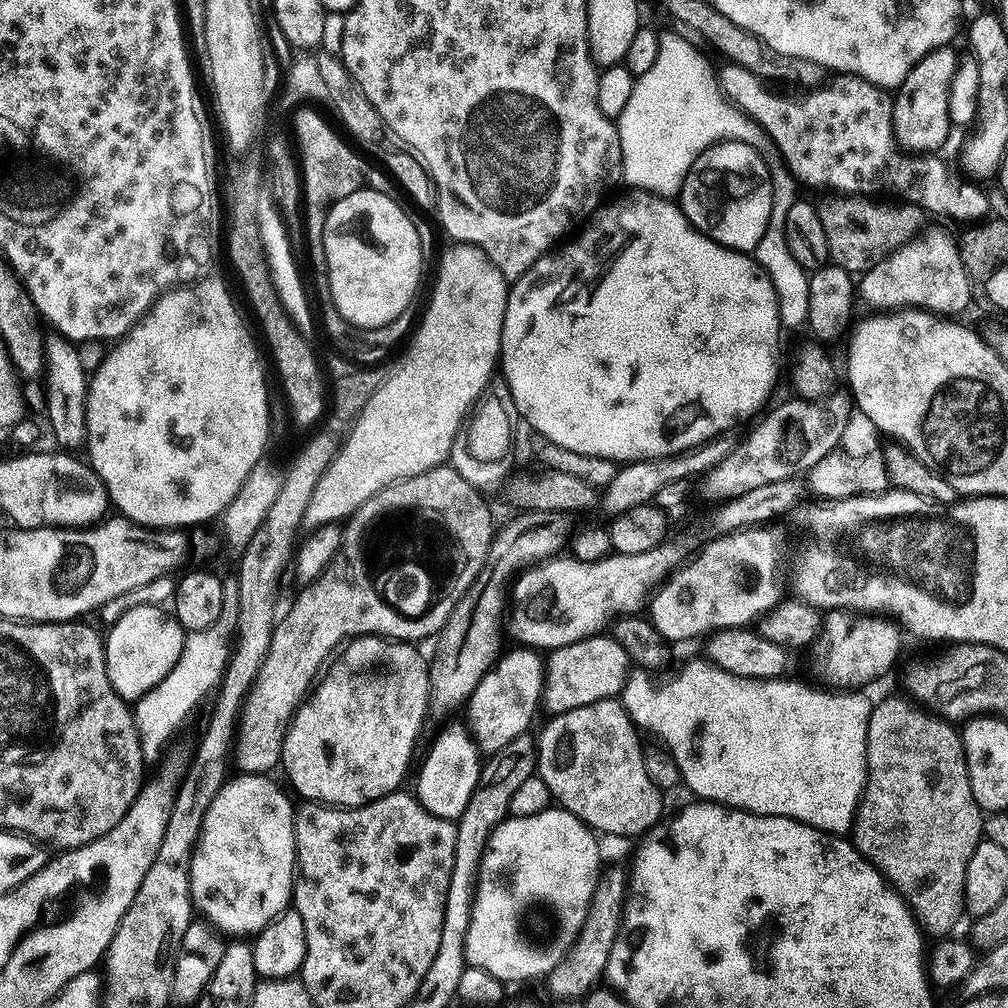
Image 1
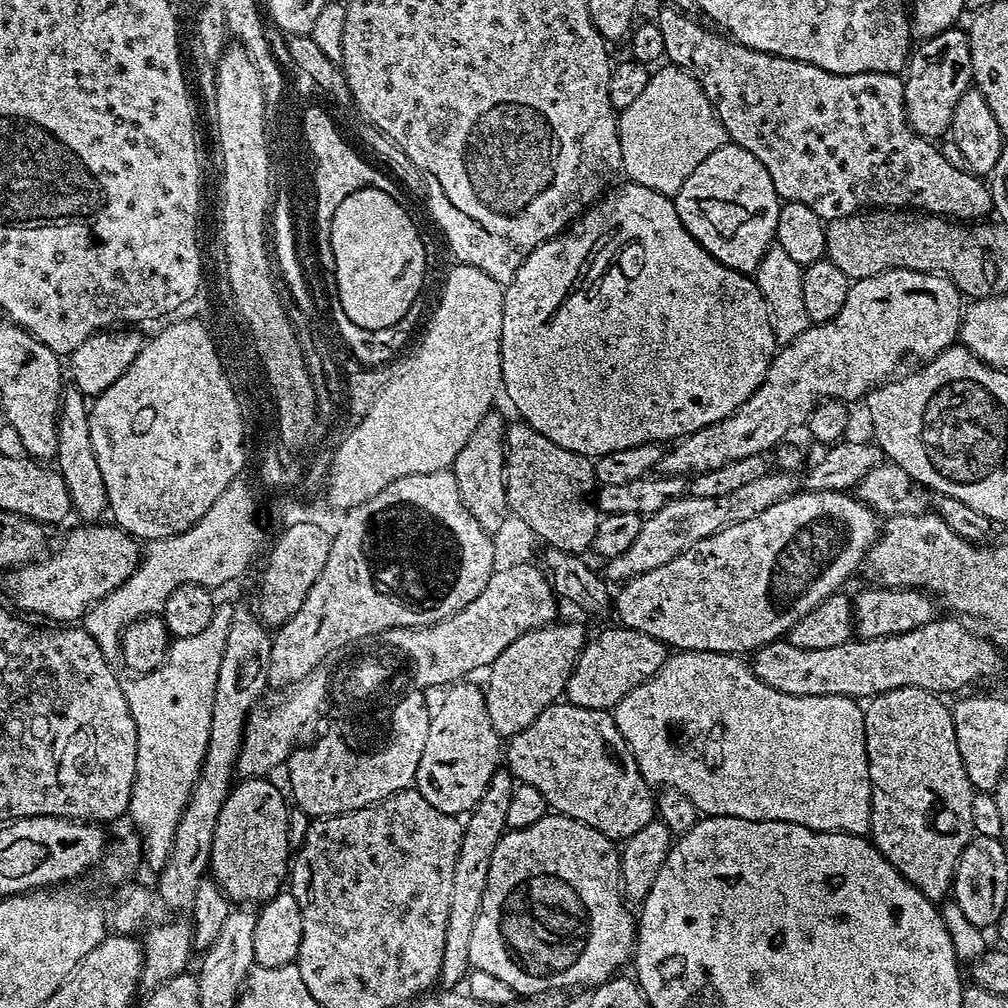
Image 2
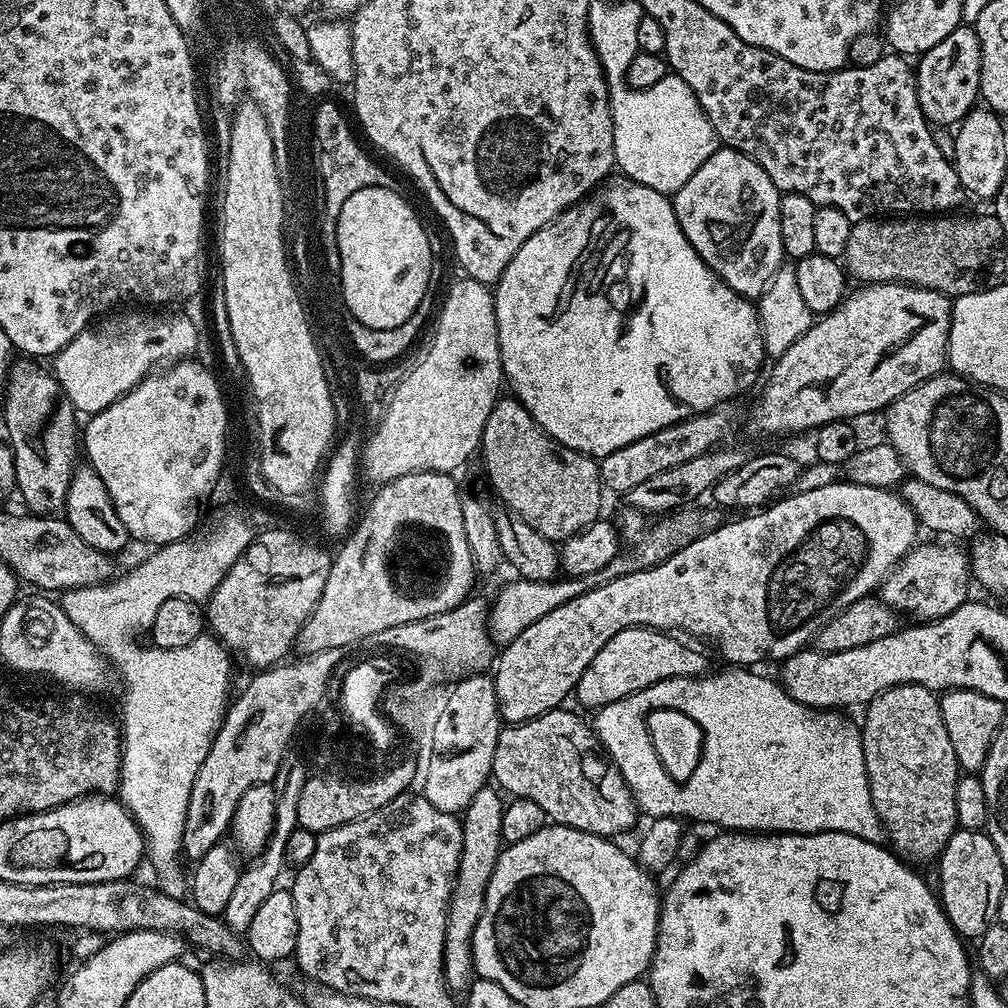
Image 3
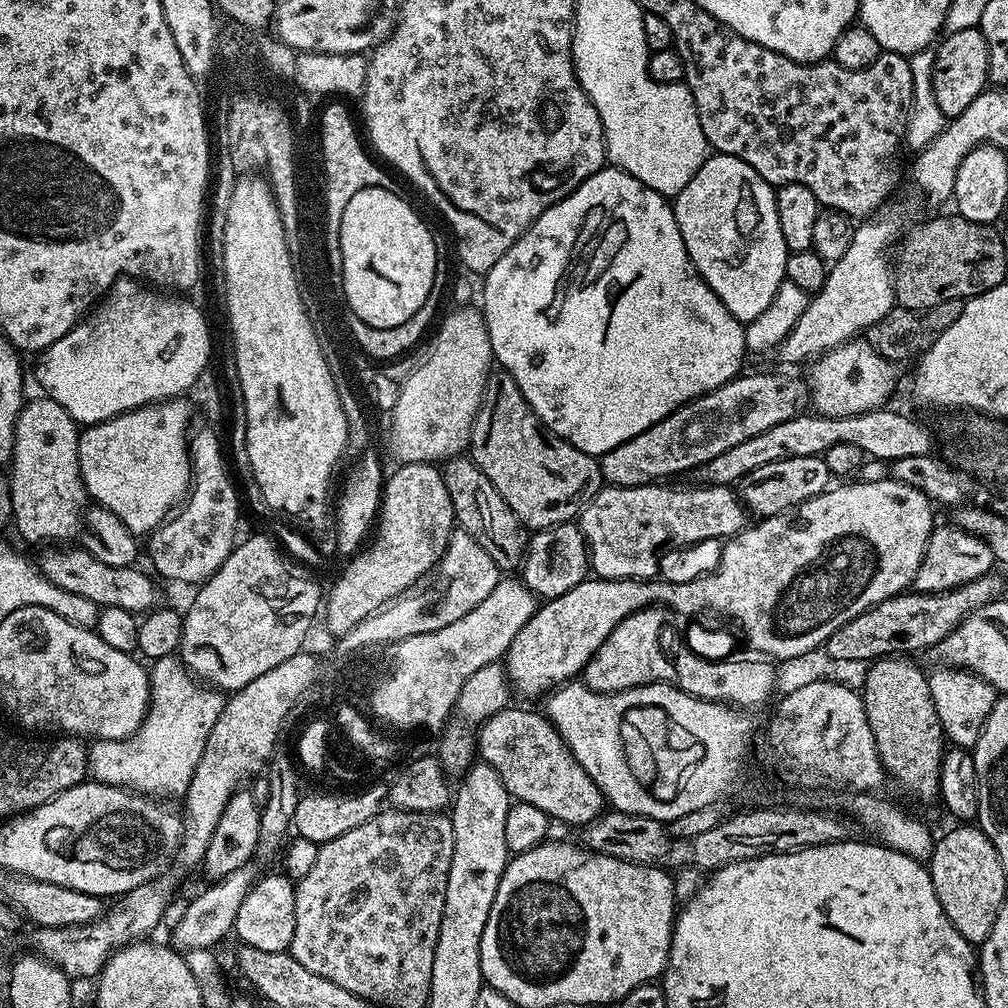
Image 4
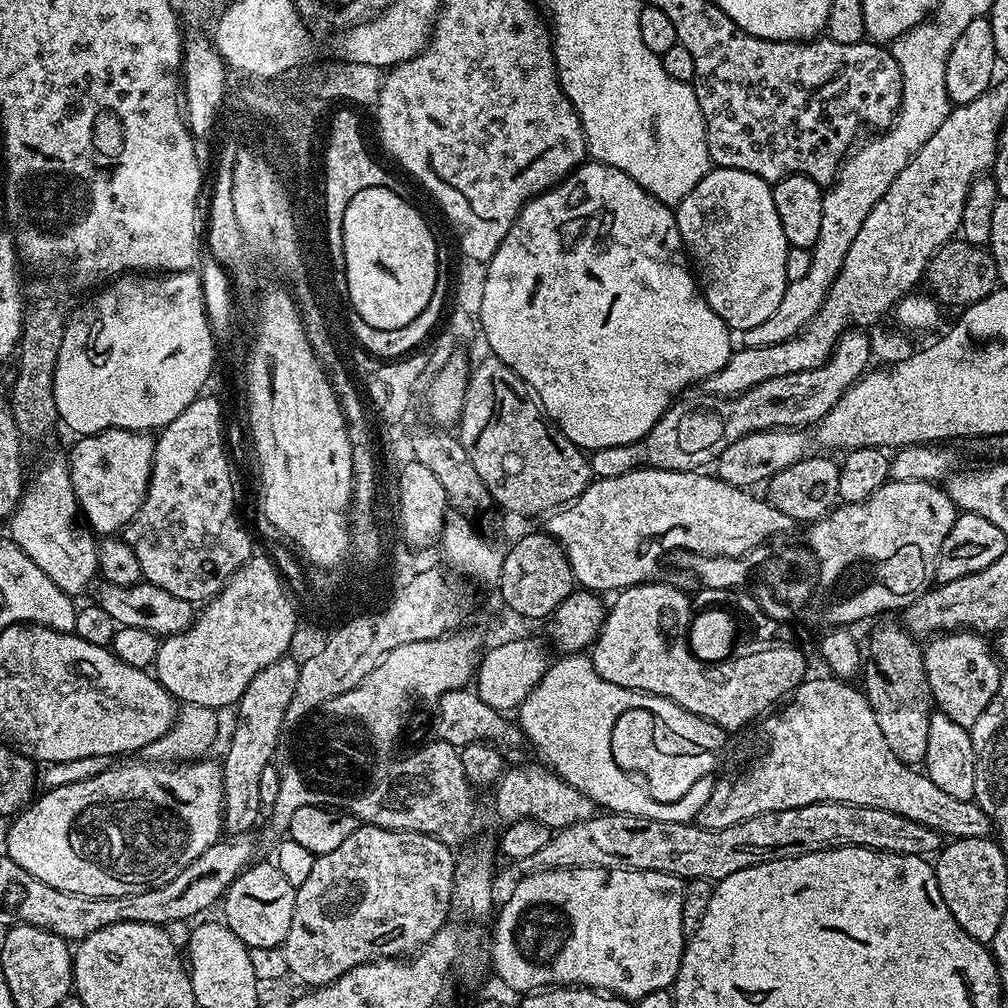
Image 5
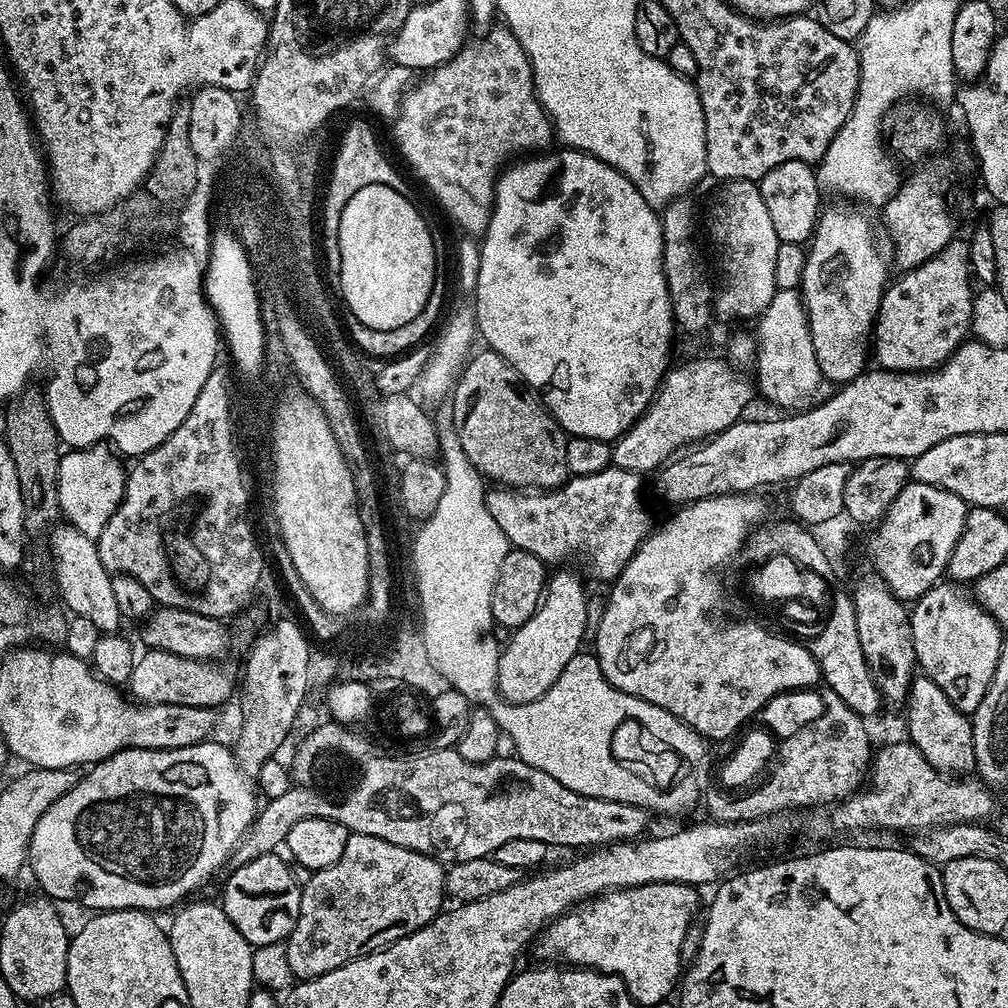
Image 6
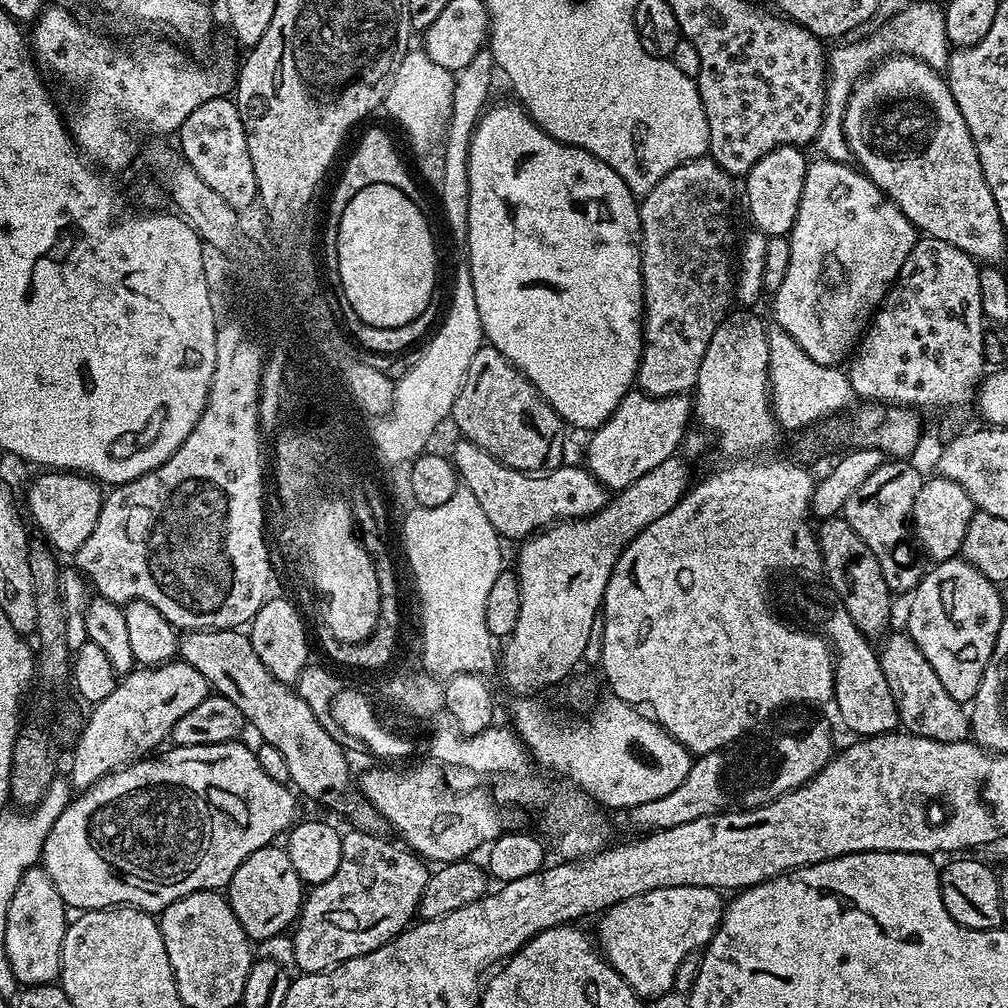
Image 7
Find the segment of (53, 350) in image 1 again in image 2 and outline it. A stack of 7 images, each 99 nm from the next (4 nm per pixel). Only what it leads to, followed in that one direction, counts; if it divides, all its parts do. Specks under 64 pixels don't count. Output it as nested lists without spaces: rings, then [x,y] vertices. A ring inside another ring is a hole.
[[[75,386],[65,387],[60,394],[60,412],[56,416],[58,446],[54,457],[55,467],[64,479],[68,497],[72,499],[71,511],[81,516],[81,521],[96,522],[109,511],[106,482],[102,482],[102,470],[98,470],[98,458],[94,458],[94,446],[90,446],[89,401]]]

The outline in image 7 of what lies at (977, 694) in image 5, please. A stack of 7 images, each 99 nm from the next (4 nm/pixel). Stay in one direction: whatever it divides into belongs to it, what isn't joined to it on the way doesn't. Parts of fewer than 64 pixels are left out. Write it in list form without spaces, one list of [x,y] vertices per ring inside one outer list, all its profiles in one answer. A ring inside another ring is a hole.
[[[953,558],[929,567],[919,586],[910,593],[912,605],[908,608],[907,635],[926,656],[926,661],[930,662],[930,666],[938,674],[939,681],[946,686],[947,693],[963,706],[976,699],[982,674],[990,662],[990,654],[994,654],[994,642],[998,638],[1002,618],[1006,615],[1006,608],[1000,601],[1000,591],[991,580],[974,570],[974,566],[970,566],[962,558]]]

